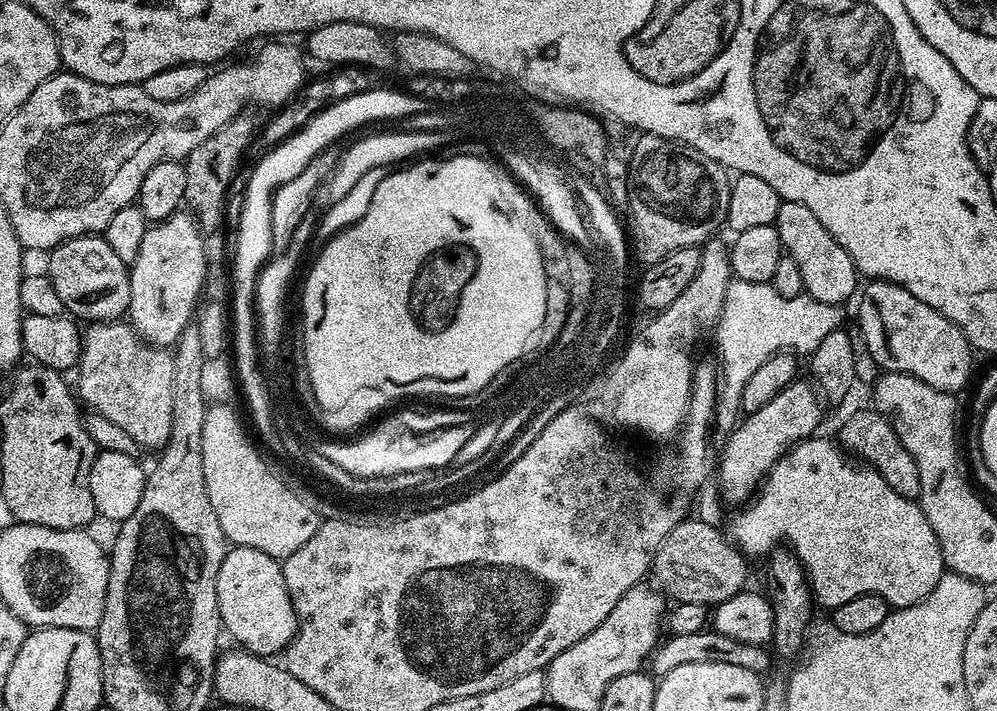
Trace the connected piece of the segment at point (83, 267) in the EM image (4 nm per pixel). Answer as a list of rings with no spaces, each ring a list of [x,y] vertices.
[[[103,235],[76,236],[72,240],[62,242],[56,248],[47,253],[48,268],[46,274],[50,282],[54,282],[54,290],[58,298],[62,298],[65,309],[77,321],[80,322],[103,322],[106,320],[120,320],[128,316],[130,306],[130,268],[114,254],[110,242],[106,242]]]

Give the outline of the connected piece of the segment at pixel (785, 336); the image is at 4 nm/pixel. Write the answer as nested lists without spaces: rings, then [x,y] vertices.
[[[735,278],[728,283],[722,314],[714,329],[716,348],[720,351],[720,360],[718,359],[720,381],[716,390],[716,413],[712,419],[713,445],[723,445],[724,441],[728,439],[728,435],[740,423],[742,419],[740,406],[742,390],[746,390],[746,382],[750,382],[751,376],[758,371],[758,366],[762,366],[762,362],[766,362],[766,358],[770,358],[775,352],[791,350],[796,354],[801,354],[800,352],[804,352],[804,354],[812,353],[818,346],[818,342],[822,342],[822,338],[826,338],[826,334],[842,327],[845,323],[843,321],[844,311],[845,309],[839,304],[818,302],[806,294],[793,300],[782,298],[782,294],[778,294],[778,290],[774,290],[771,283],[755,284]]]

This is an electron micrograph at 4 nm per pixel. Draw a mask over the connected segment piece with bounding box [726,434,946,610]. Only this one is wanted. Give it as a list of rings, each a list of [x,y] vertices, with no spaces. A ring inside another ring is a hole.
[[[817,434],[807,440],[801,440],[799,444],[792,445],[776,461],[775,466],[768,471],[768,475],[765,476],[764,482],[760,485],[756,495],[743,505],[742,510],[733,512],[736,513],[730,518],[728,516],[726,520],[726,524],[728,522],[728,528],[726,527],[728,539],[748,558],[753,558],[752,556],[764,558],[781,542],[787,545],[792,553],[799,558],[801,565],[804,567],[808,584],[812,588],[812,594],[815,597],[815,603],[821,609],[824,607],[825,610],[831,610],[838,606],[843,606],[845,602],[850,602],[850,598],[858,598],[862,594],[880,596],[893,609],[909,608],[928,597],[930,590],[934,590],[934,586],[938,586],[938,582],[944,577],[946,571],[942,550],[938,546],[938,538],[934,534],[930,522],[926,522],[926,514],[920,509],[919,503],[915,500],[902,498],[902,494],[898,494],[889,486],[886,478],[882,478],[875,470],[865,466],[863,463],[857,462],[851,455],[845,454],[835,439],[827,440],[823,434]]]

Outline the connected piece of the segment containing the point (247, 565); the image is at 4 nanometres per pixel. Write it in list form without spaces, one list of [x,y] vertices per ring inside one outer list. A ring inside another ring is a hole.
[[[229,547],[224,556],[222,566],[218,570],[216,589],[218,590],[218,610],[223,631],[237,640],[239,647],[245,652],[253,652],[256,656],[276,658],[287,648],[296,633],[296,615],[290,602],[290,594],[286,590],[286,578],[280,569],[281,561],[270,554],[262,554],[262,550],[253,548]]]

